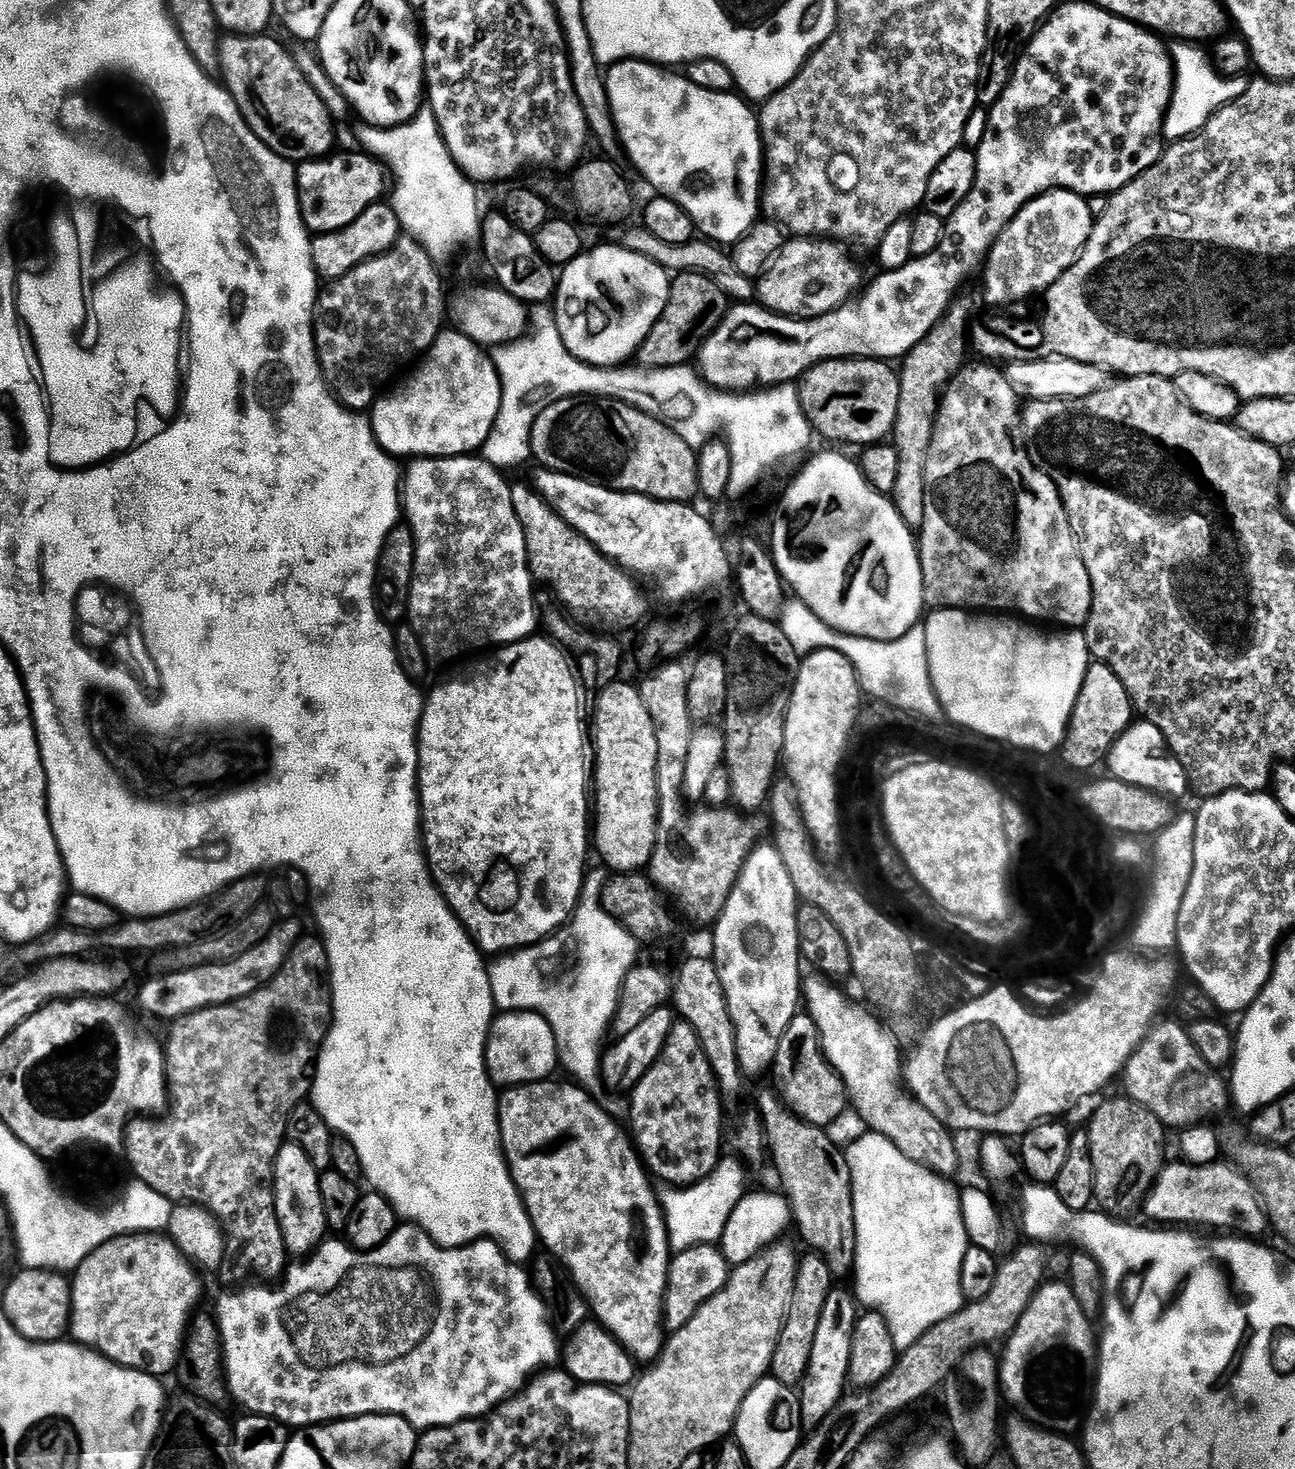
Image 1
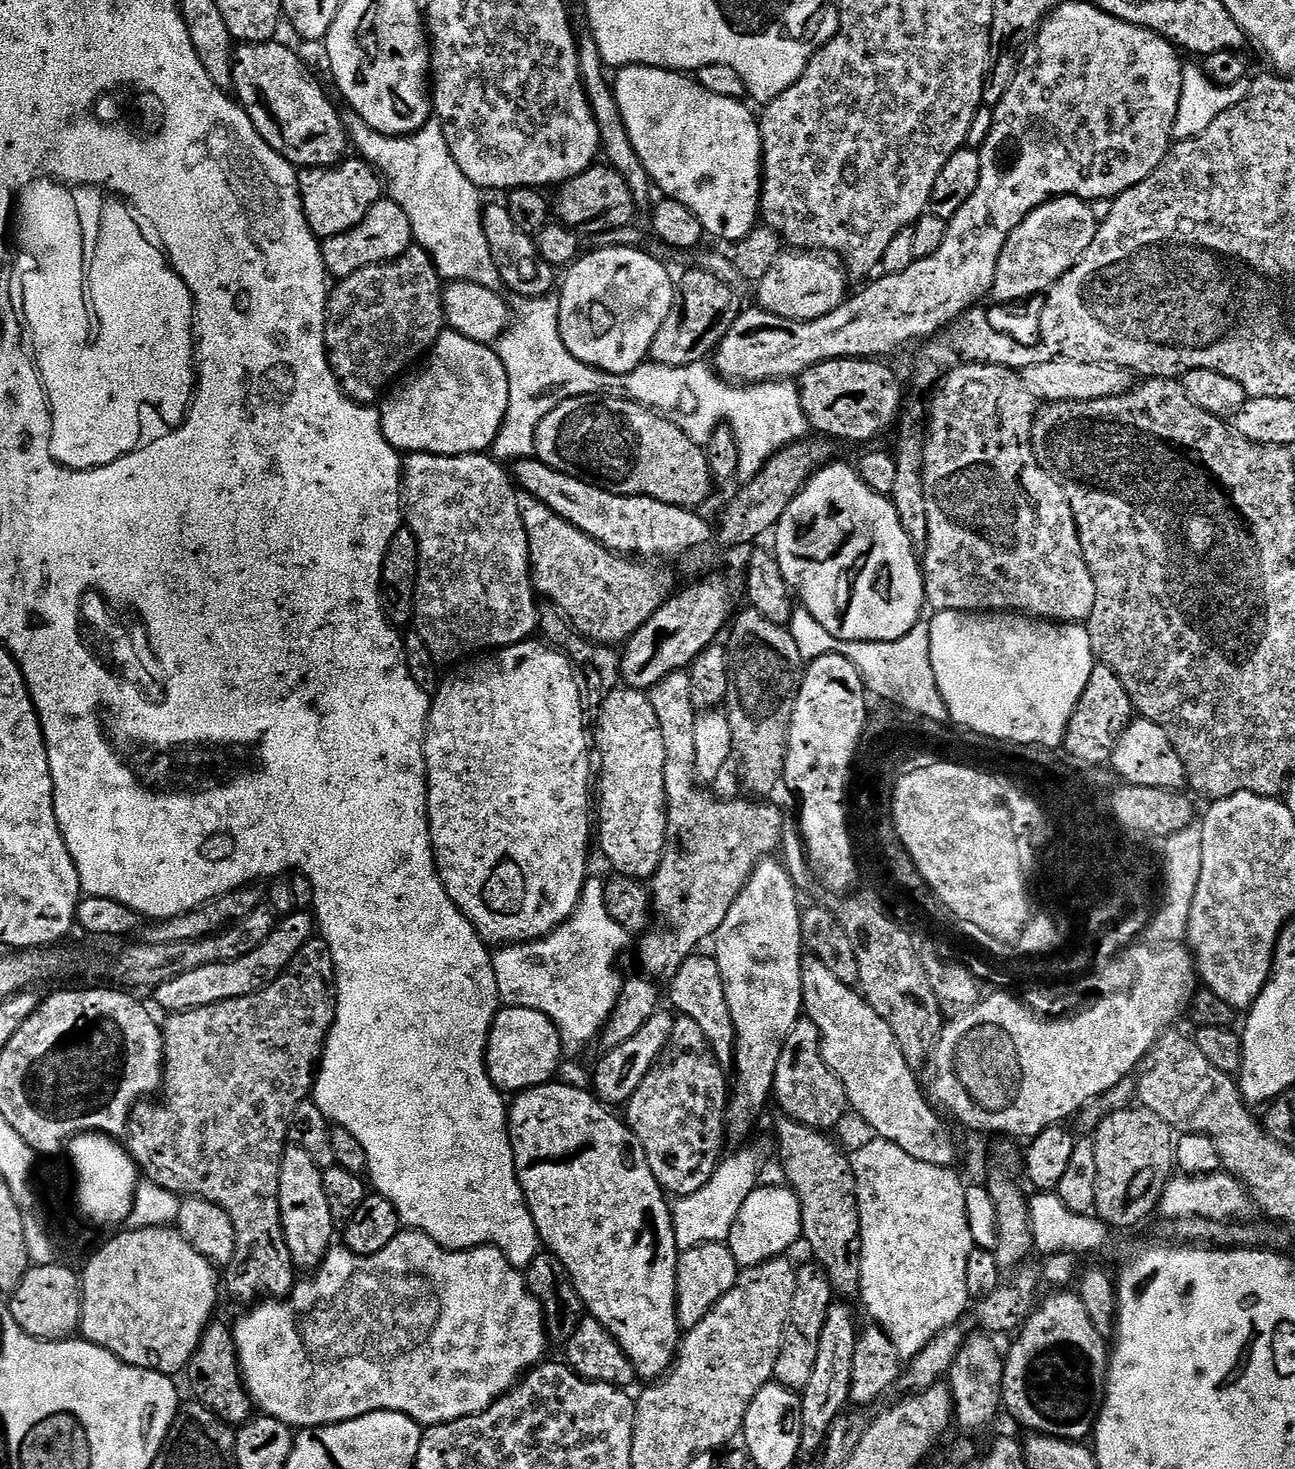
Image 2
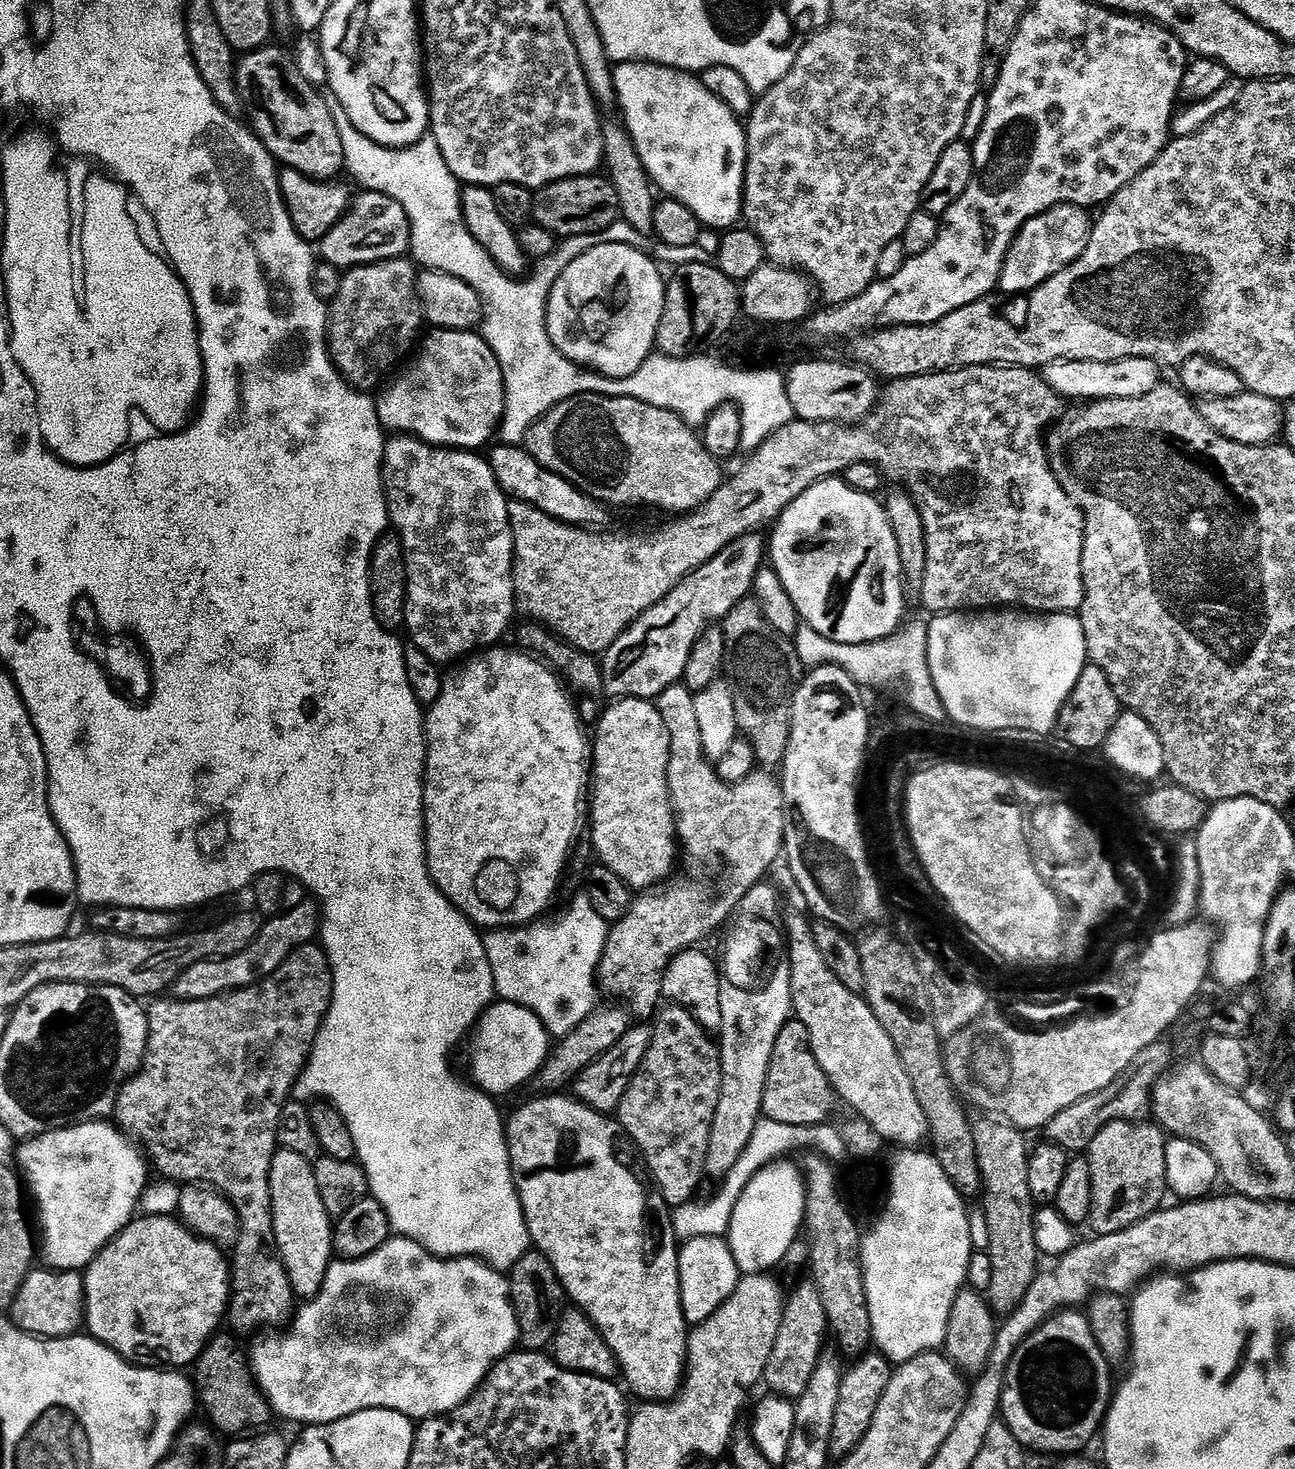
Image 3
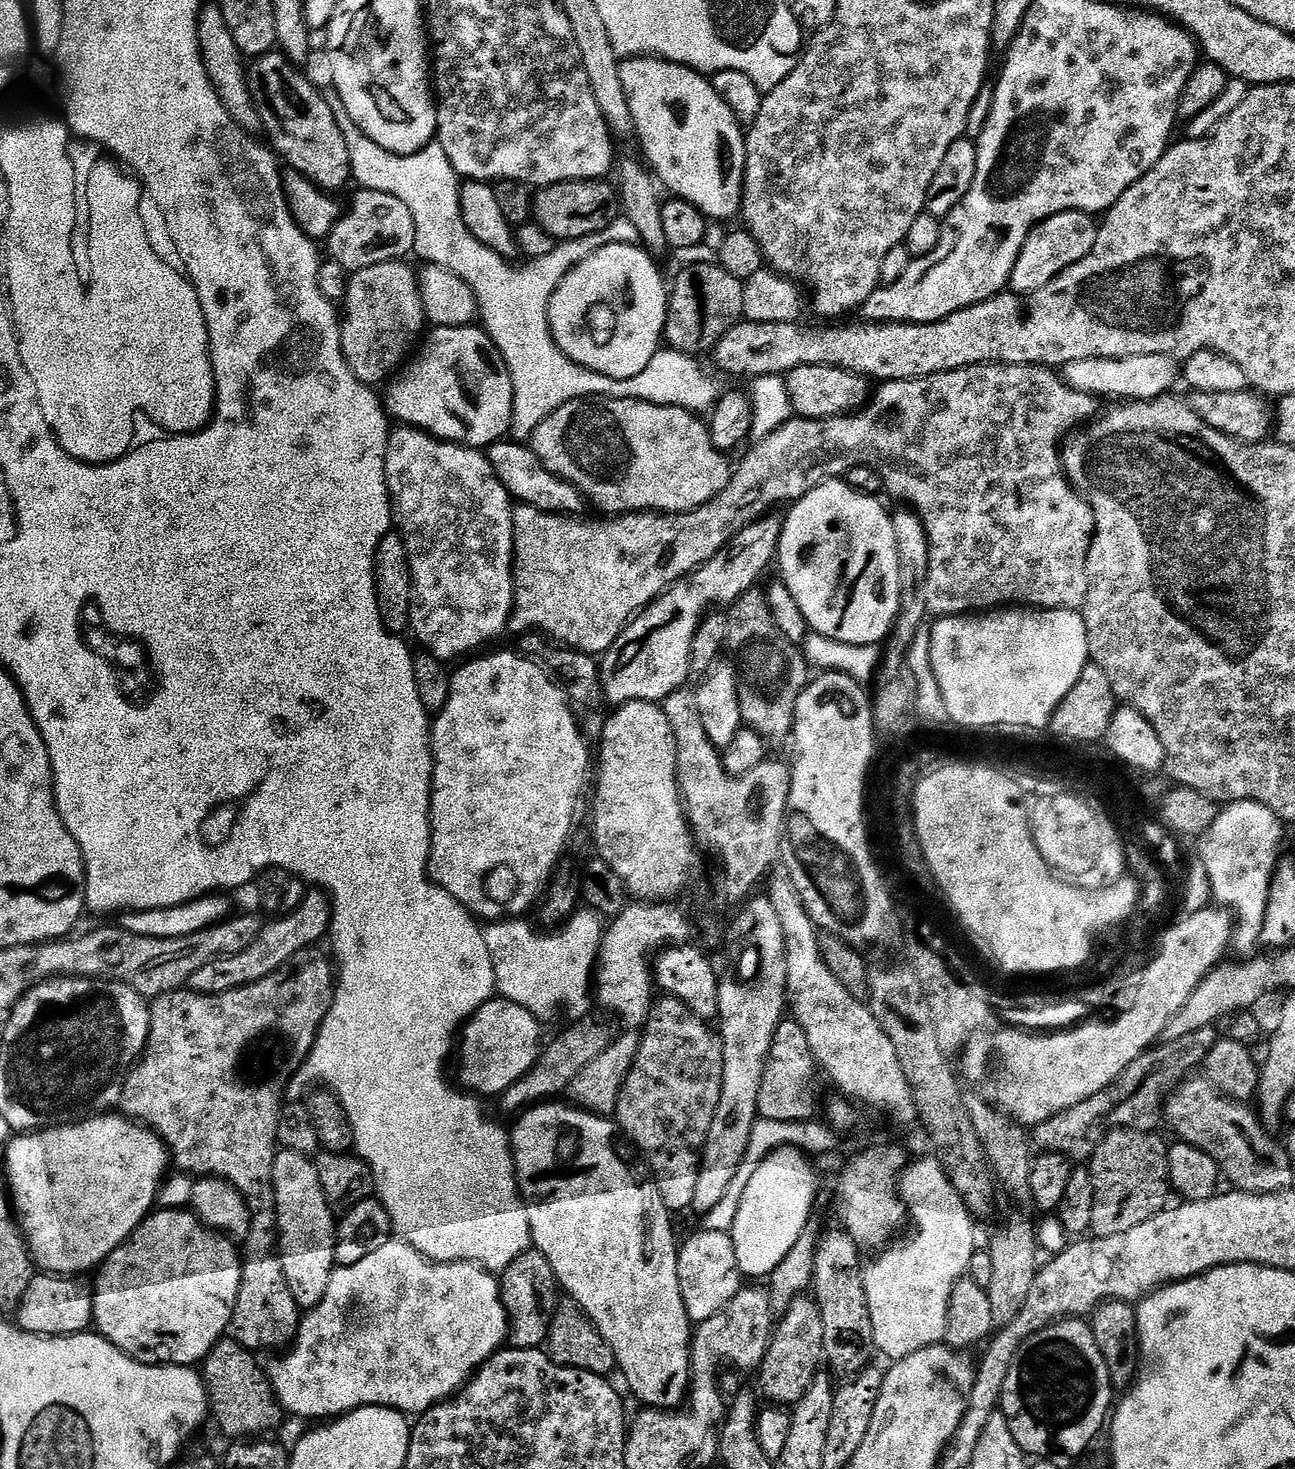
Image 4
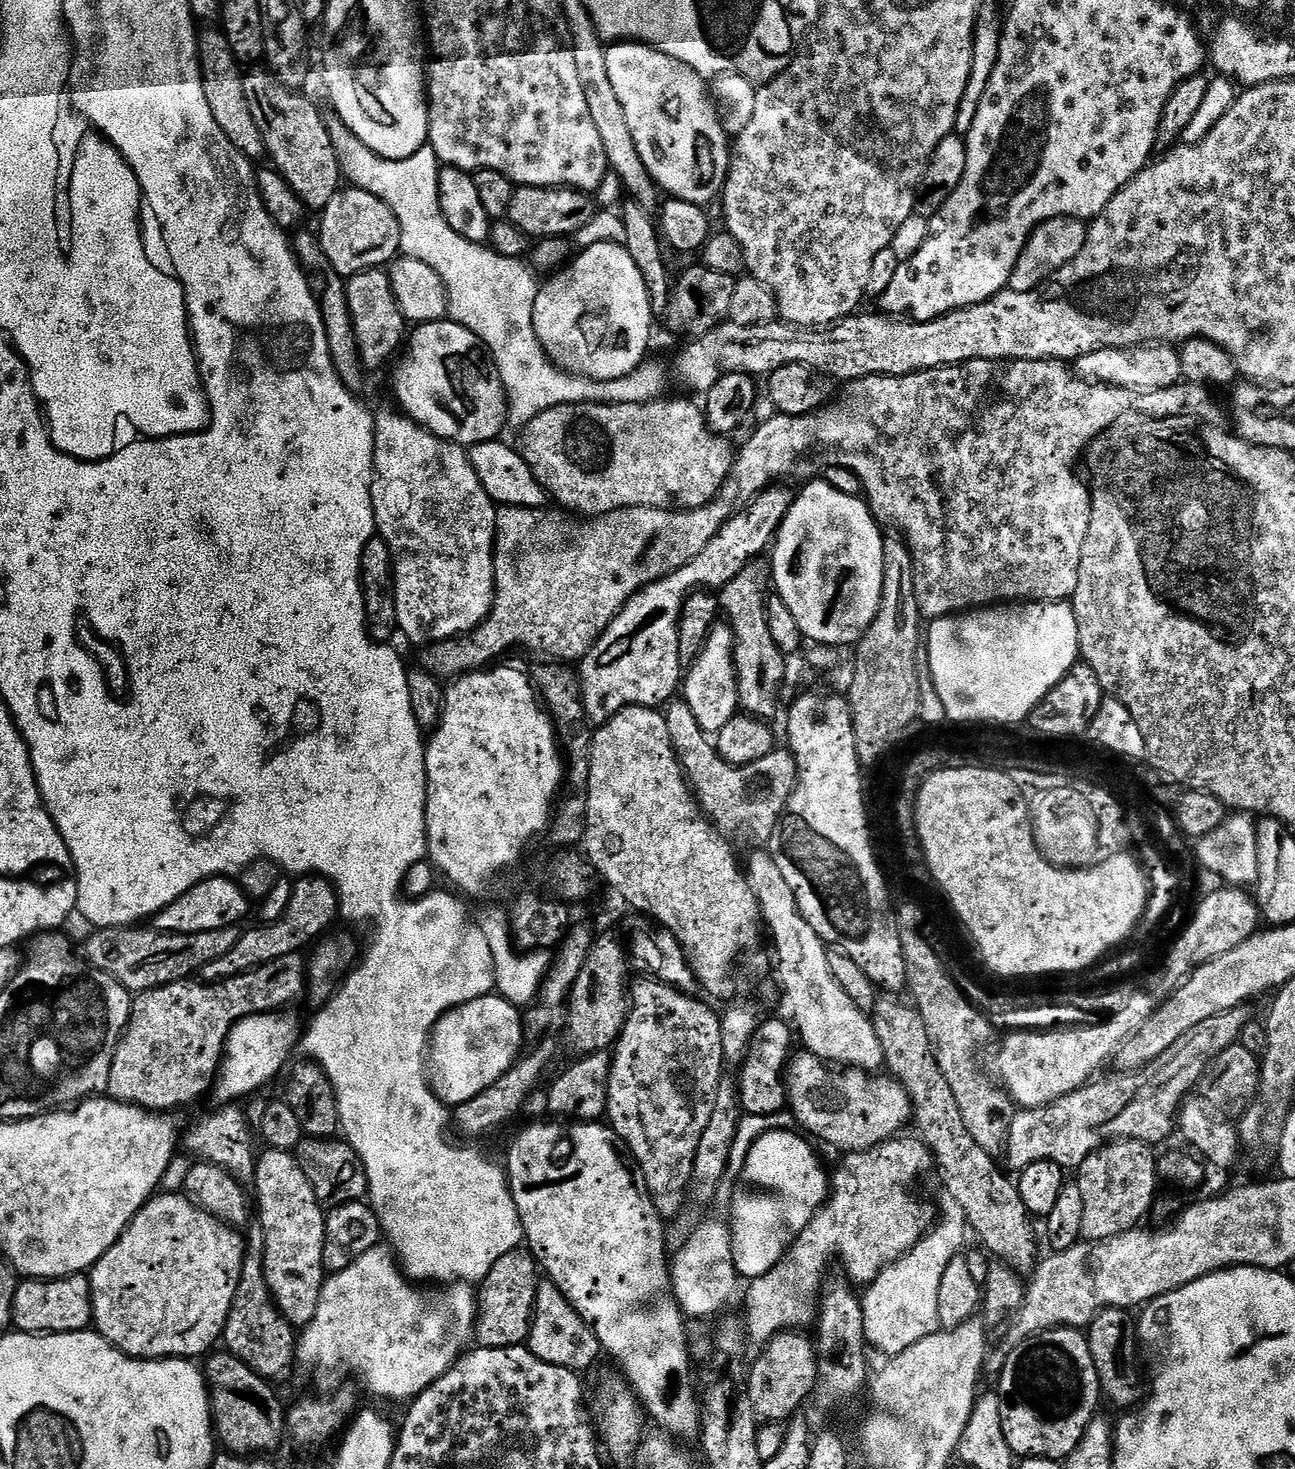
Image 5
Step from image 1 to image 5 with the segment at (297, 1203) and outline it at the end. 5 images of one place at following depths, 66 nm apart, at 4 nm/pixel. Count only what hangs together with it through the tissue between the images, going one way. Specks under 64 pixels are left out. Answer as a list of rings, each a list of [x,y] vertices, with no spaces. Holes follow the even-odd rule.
[[[268,1150],[256,1161],[256,1174],[254,1177],[254,1185],[256,1184],[256,1196],[254,1192],[254,1200],[260,1203],[260,1212],[258,1208],[258,1220],[260,1216],[260,1228],[264,1231],[264,1245],[262,1251],[264,1253],[264,1280],[268,1283],[268,1291],[272,1293],[272,1299],[275,1300],[277,1308],[283,1313],[284,1317],[288,1319],[288,1323],[295,1326],[297,1329],[303,1330],[307,1328],[308,1324],[315,1319],[318,1314],[318,1306],[322,1298],[324,1290],[324,1281],[326,1279],[326,1269],[324,1267],[324,1243],[326,1242],[326,1226],[324,1221],[326,1219],[325,1209],[321,1208],[314,1186],[310,1182],[310,1178],[306,1178],[306,1174],[302,1170],[299,1159],[292,1152],[278,1152],[275,1150]]]

